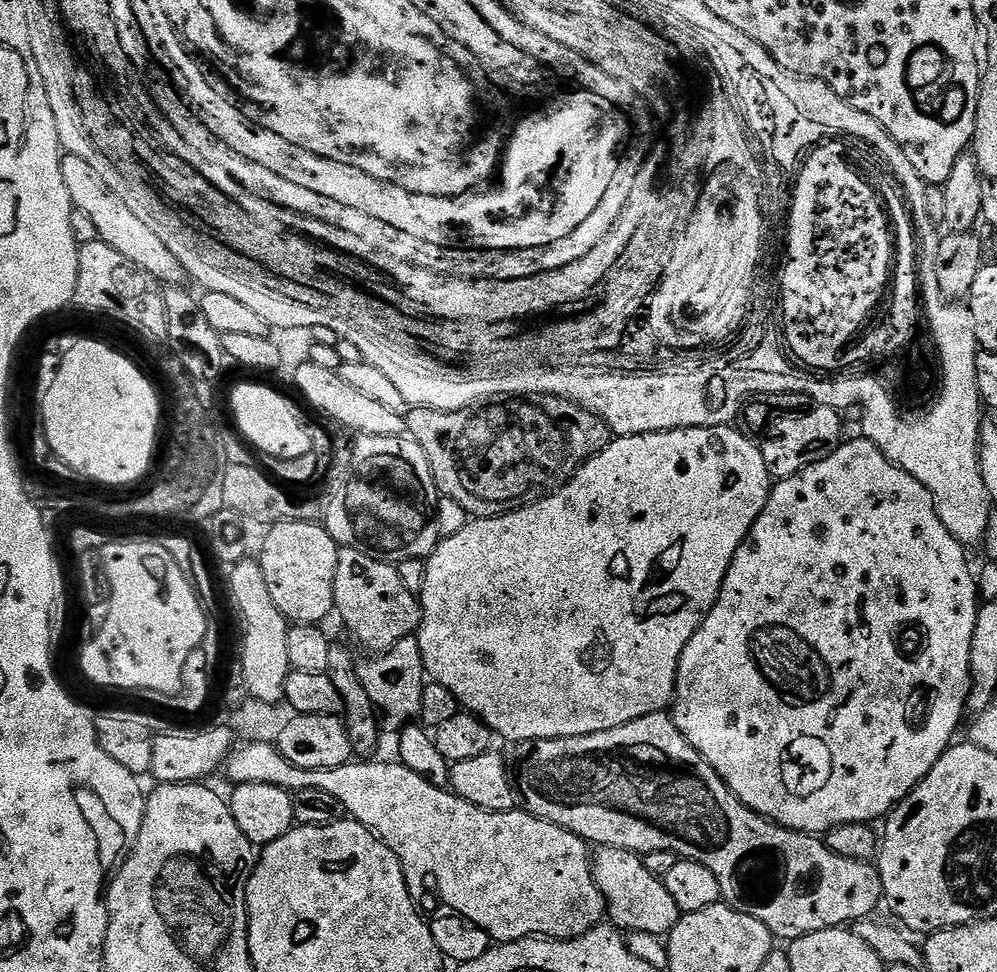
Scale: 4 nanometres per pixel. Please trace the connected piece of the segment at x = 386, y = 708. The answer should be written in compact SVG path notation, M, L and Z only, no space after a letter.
M408 636L388 652L368 659L372 660L361 663L358 668L362 686L366 694L370 694L370 702L376 707L383 731L399 733L401 728L407 728L419 717L424 697L426 673L419 639L416 636Z

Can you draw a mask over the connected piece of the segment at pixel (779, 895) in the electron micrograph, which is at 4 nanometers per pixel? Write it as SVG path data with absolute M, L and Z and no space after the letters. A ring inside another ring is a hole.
M667 711L655 712L649 716L638 718L634 722L626 722L626 726L618 726L614 730L602 730L598 734L586 734L585 736L567 736L566 738L554 738L553 740L533 740L525 743L524 761L520 764L520 777L514 780L518 789L519 799L523 807L532 815L550 822L554 826L562 826L570 830L574 835L581 836L589 845L604 844L605 849L621 848L627 852L645 854L654 851L672 851L679 859L702 862L706 870L711 870L714 878L718 878L718 886L723 903L738 912L745 912L762 923L767 924L773 937L780 942L791 942L802 938L806 934L814 934L818 930L827 928L842 928L864 922L879 904L882 904L884 887L880 881L880 869L875 863L867 860L850 860L838 854L834 854L827 847L825 841L815 835L804 832L793 832L782 825L772 823L768 818L752 812L732 792L729 792L722 777L716 773L698 752L687 741L687 738L679 732L673 717Z

